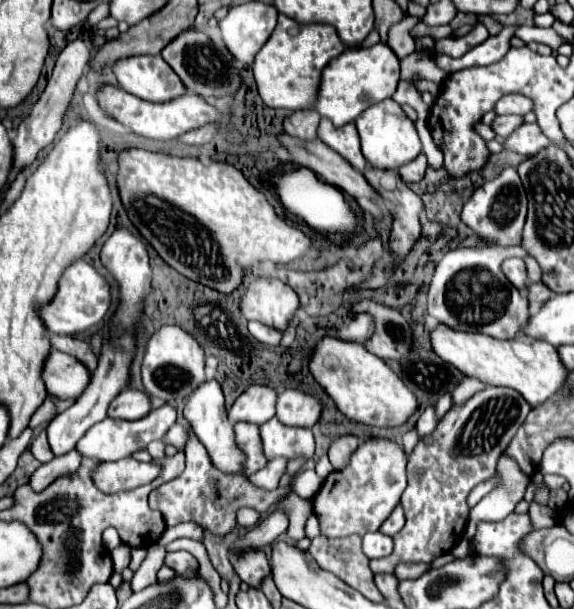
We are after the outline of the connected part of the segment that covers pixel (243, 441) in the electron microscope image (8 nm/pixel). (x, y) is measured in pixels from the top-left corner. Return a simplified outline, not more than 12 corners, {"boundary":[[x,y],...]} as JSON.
{"boundary":[[236,422],[236,442],[246,452],[248,474],[266,466],[260,426]]}

